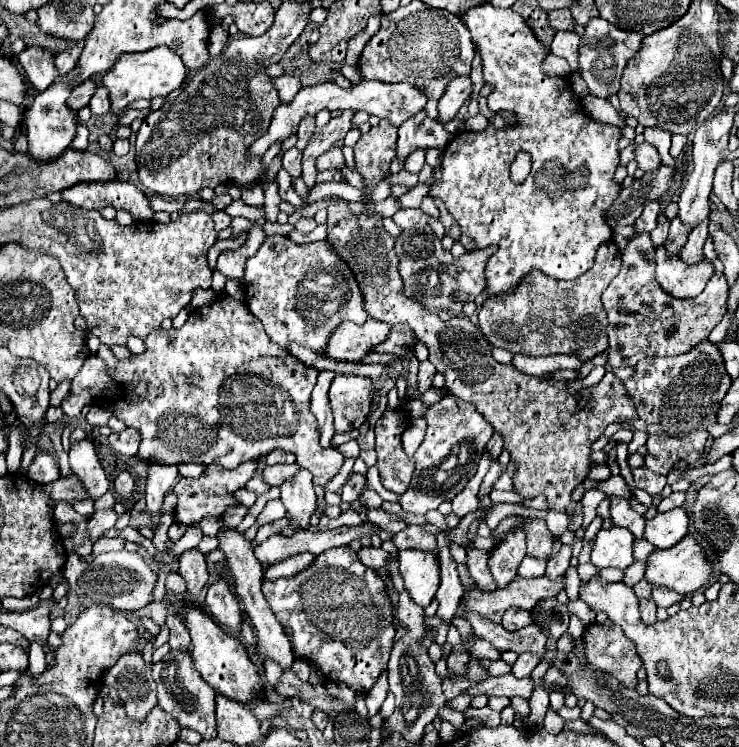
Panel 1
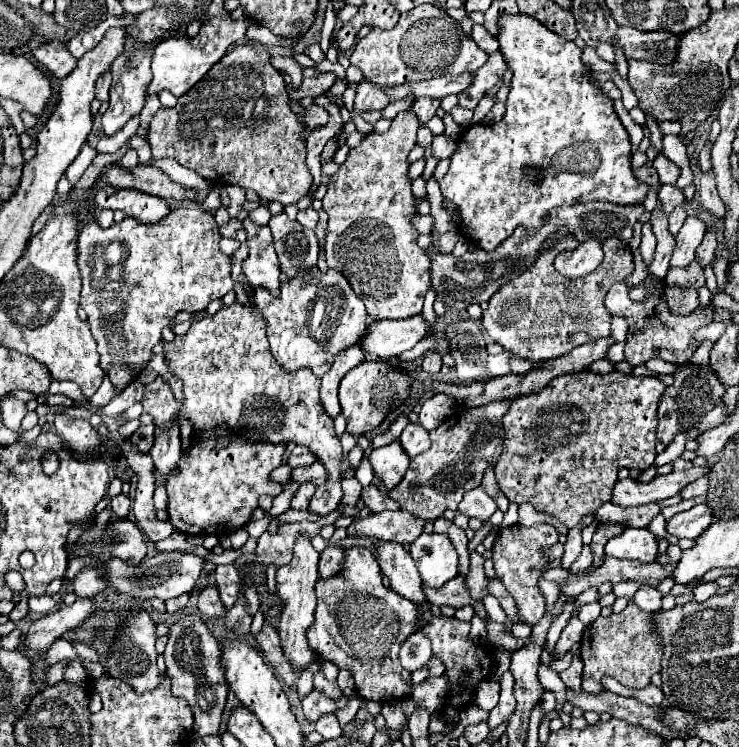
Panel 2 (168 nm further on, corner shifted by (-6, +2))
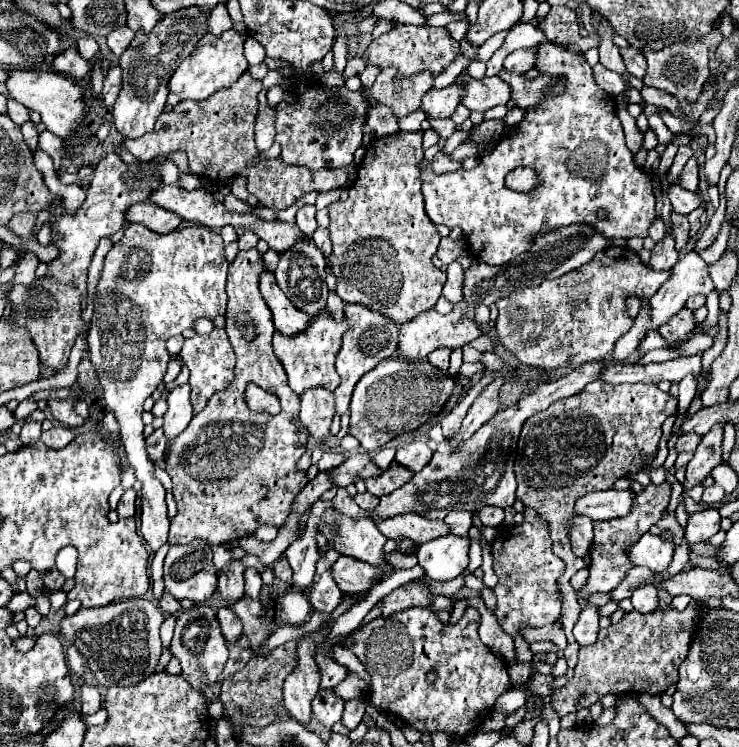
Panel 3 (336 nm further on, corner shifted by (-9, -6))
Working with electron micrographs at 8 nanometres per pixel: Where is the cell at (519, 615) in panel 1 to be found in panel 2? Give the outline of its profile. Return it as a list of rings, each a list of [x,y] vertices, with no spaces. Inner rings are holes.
[[[535,524],[535,526],[507,526],[501,528],[495,544],[493,544],[493,564],[495,564],[495,574],[501,578],[503,586],[507,592],[515,598],[521,622],[534,626],[543,614],[545,614],[545,596],[539,588],[539,578],[543,570],[549,564],[549,558],[545,558],[543,550],[555,546],[559,542],[559,532],[551,524]]]

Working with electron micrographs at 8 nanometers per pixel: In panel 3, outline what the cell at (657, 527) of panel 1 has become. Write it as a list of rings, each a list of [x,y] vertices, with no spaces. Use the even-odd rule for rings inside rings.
[[[716,508],[694,512],[688,518],[688,526],[684,528],[684,540],[690,546],[698,544],[698,542],[706,542],[718,530],[720,530],[720,514]]]

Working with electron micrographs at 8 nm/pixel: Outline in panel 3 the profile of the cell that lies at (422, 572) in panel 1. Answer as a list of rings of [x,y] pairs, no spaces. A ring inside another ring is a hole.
[[[446,534],[432,542],[420,544],[416,550],[416,558],[430,580],[446,582],[454,580],[466,570],[468,546],[468,538],[456,538],[454,534]]]

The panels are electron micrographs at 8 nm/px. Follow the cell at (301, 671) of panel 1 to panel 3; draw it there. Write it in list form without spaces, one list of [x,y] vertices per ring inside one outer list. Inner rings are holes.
[[[362,698],[346,700],[346,704],[344,704],[344,714],[342,714],[342,724],[344,724],[348,730],[354,730],[354,728],[362,722],[364,712],[366,712],[366,702],[364,702]]]

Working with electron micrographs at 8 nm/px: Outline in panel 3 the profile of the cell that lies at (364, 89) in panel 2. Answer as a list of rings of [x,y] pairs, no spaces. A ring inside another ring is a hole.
[[[382,70],[374,86],[370,88],[370,98],[378,104],[388,106],[394,118],[400,120],[420,108],[420,100],[432,88],[434,76],[424,72],[414,74],[412,78],[404,78],[400,84],[394,84],[394,74],[396,70]]]

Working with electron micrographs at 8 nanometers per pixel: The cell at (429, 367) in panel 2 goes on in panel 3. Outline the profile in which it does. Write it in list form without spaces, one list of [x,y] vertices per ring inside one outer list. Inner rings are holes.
[[[440,348],[440,350],[434,350],[432,354],[428,354],[428,362],[438,368],[440,372],[446,372],[448,370],[448,360],[450,360],[450,352],[448,348]]]

